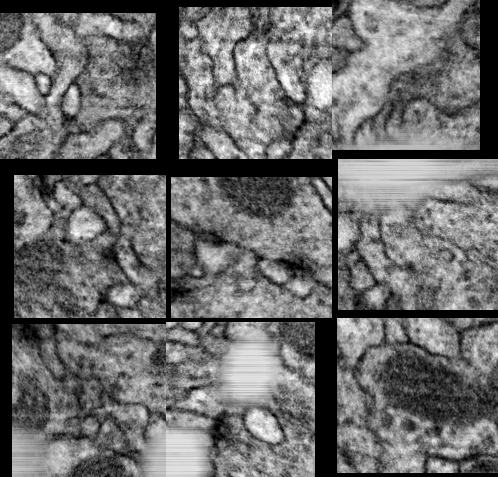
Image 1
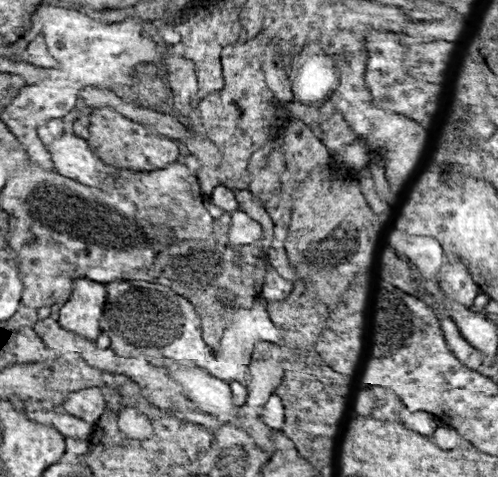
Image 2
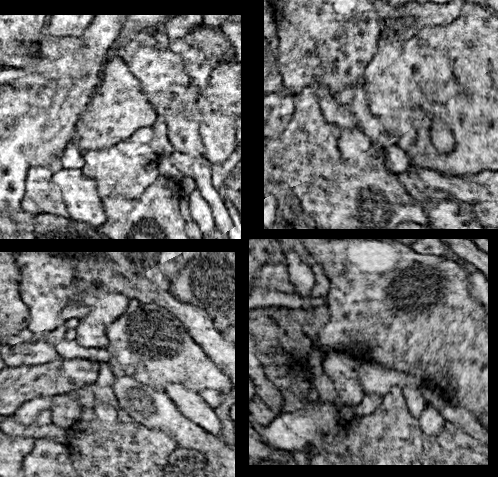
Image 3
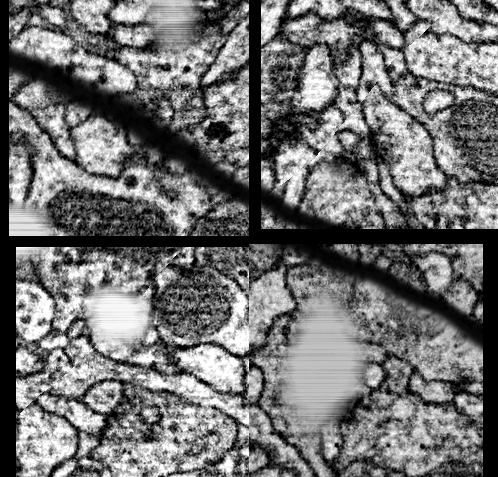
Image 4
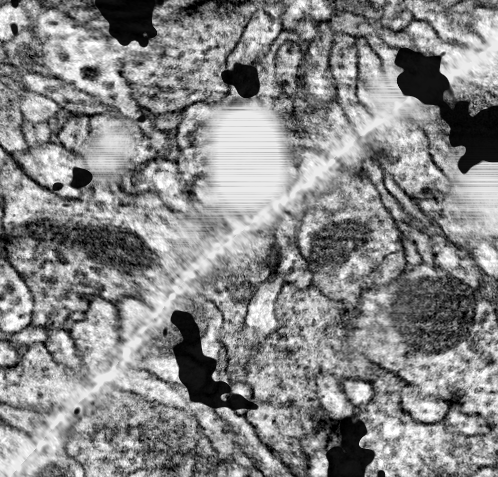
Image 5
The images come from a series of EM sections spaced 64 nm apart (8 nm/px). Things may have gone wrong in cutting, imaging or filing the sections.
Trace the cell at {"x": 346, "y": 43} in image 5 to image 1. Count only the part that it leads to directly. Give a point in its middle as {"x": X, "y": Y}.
{"x": 372, "y": 248}

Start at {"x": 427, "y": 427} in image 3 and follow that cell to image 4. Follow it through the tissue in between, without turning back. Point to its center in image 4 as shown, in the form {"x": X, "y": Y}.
{"x": 468, "y": 403}

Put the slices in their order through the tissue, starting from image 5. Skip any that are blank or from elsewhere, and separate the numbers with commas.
5, 4, 2, 1, 3

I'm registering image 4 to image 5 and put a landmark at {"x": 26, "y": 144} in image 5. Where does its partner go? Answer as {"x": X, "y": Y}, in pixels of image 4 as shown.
{"x": 66, "y": 119}

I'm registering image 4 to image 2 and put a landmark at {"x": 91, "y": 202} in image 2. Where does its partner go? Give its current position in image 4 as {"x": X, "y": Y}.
{"x": 115, "y": 198}

